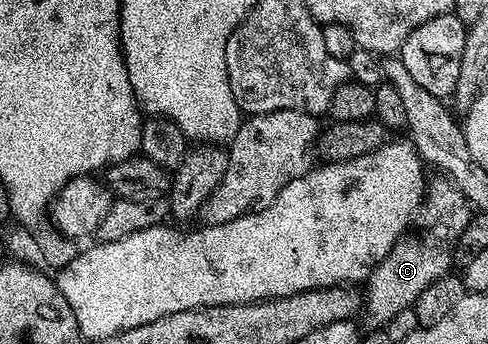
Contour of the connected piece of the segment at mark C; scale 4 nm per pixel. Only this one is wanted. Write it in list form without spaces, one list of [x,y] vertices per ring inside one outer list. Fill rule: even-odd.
[[[445,177],[434,178],[427,182],[426,194],[422,197],[422,206],[419,207],[416,216],[418,243],[414,243],[413,234],[403,235],[398,240],[398,244],[388,253],[388,257],[384,257],[384,261],[376,264],[374,270],[370,272],[365,280],[364,316],[366,315],[367,328],[385,328],[386,324],[392,321],[392,317],[396,317],[396,313],[413,307],[416,297],[420,297],[420,293],[424,293],[424,289],[428,289],[428,285],[432,285],[432,281],[451,274],[452,268],[455,266],[454,250],[456,249],[456,241],[460,241],[460,233],[464,233],[464,228],[468,226],[472,208],[469,201],[464,197],[464,193],[460,193],[460,189],[449,179]]]

